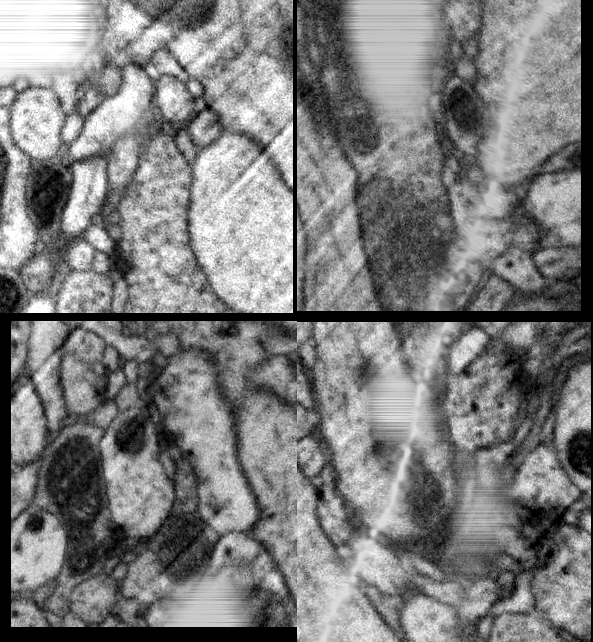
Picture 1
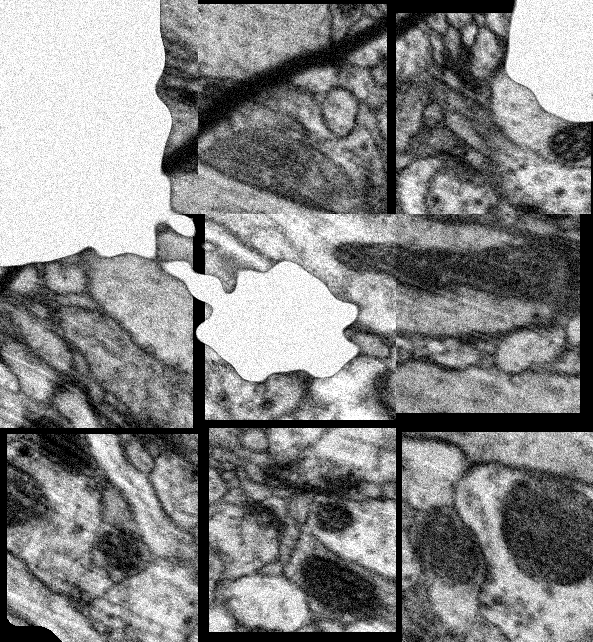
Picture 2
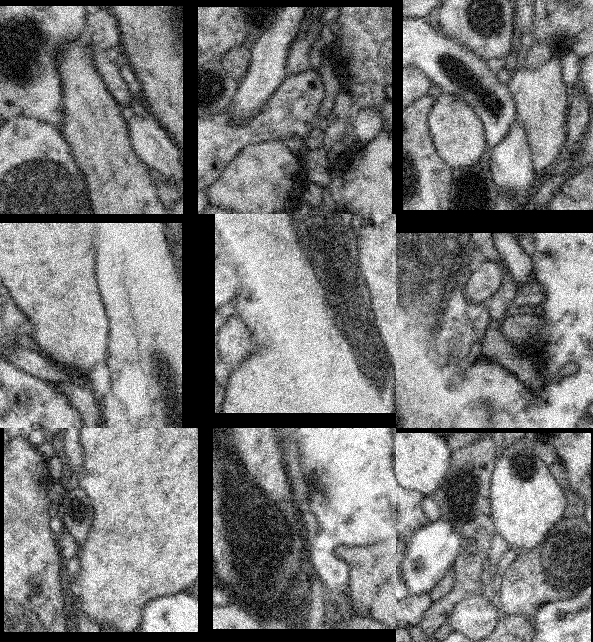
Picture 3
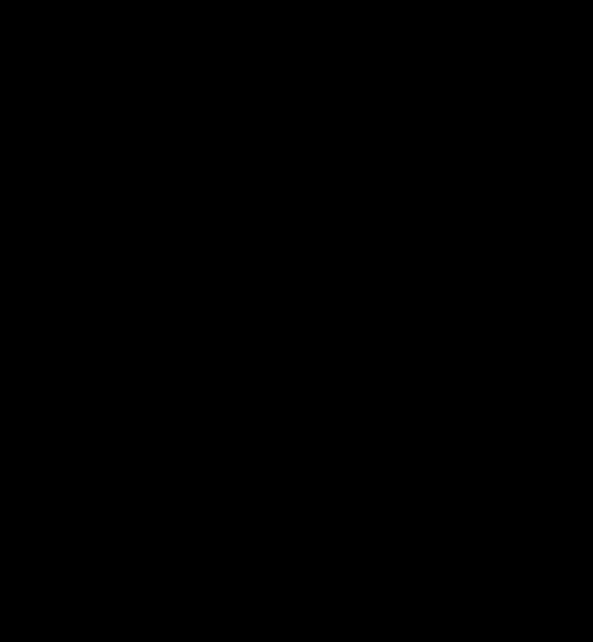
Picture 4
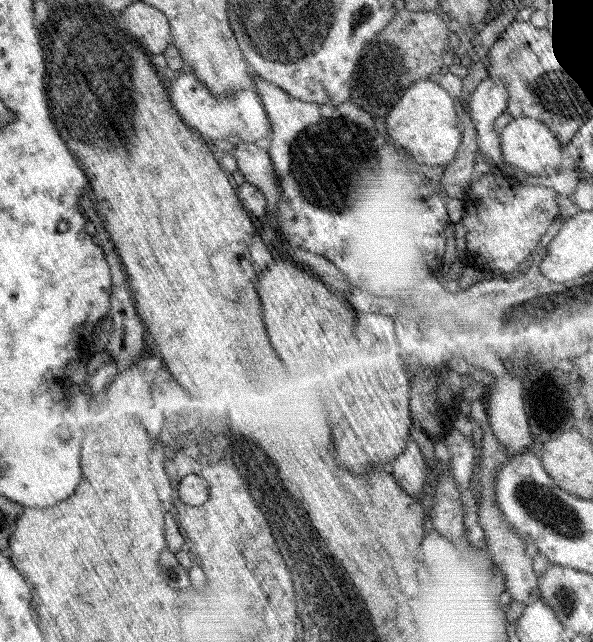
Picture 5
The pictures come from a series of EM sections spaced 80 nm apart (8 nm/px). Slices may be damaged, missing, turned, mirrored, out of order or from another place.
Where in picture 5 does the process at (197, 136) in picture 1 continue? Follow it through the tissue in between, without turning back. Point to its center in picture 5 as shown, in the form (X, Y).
(409, 472)

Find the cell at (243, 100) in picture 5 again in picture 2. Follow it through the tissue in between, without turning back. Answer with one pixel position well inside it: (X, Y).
(517, 350)

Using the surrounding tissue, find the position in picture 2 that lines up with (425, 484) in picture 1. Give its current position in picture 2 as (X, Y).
(488, 265)

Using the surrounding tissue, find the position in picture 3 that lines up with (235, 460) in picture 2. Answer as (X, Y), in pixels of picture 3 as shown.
(336, 131)

